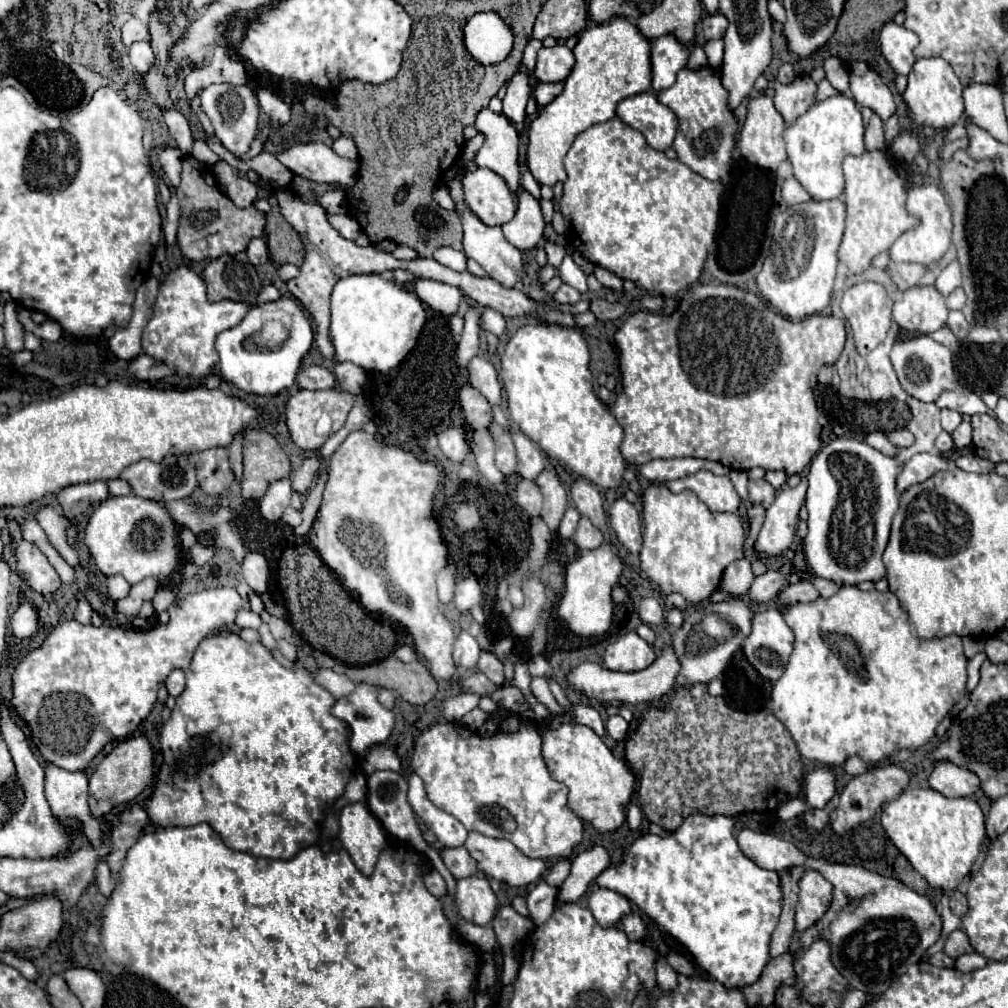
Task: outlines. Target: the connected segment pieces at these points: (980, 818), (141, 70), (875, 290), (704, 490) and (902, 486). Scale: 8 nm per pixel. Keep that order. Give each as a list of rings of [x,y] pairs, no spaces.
[[[906,787],[894,801],[882,807],[882,827],[912,867],[932,885],[944,891],[956,889],[970,873],[986,837],[984,815],[972,797],[948,799],[932,789]]]
[[[134,43],[128,51],[128,59],[138,75],[146,75],[156,63],[156,57],[152,53],[150,43]]]
[[[858,283],[858,285],[852,285],[844,293],[840,307],[842,307],[842,313],[844,313],[846,321],[852,327],[856,349],[858,349],[860,355],[866,355],[868,351],[872,351],[878,343],[882,343],[886,339],[886,333],[888,333],[888,329],[892,325],[894,301],[886,295],[882,285],[878,285],[878,283]]]
[[[698,471],[696,475],[688,475],[686,479],[666,481],[666,485],[672,493],[680,493],[684,489],[694,491],[698,499],[714,513],[736,513],[740,505],[740,495],[726,475],[718,477],[710,471]]]
[[[928,453],[914,455],[912,459],[906,461],[902,471],[898,473],[896,489],[902,495],[908,487],[912,487],[916,483],[924,483],[928,477],[932,477],[934,473],[948,469],[948,467],[950,467],[950,463],[938,455],[928,455]]]

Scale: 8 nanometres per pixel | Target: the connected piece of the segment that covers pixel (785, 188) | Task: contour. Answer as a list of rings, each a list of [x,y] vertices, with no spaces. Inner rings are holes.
[[[790,177],[790,179],[786,179],[782,183],[782,197],[784,197],[784,201],[788,205],[796,205],[796,203],[802,203],[802,201],[810,199],[810,195],[806,193],[806,189],[794,177]]]

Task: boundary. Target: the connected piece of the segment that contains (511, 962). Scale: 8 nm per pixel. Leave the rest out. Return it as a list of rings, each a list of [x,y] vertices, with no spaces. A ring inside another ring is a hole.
[[[512,955],[504,957],[504,969],[502,969],[502,979],[500,979],[502,985],[508,985],[508,983],[512,983],[516,979],[518,967],[520,967],[520,963],[518,963],[516,957],[512,957]]]

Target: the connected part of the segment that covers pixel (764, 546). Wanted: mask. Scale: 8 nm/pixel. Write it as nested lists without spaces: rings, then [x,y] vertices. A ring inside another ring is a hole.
[[[804,475],[796,489],[784,487],[776,495],[776,501],[766,509],[762,529],[754,543],[754,551],[760,557],[782,555],[794,541],[796,527],[798,527],[798,509],[804,503],[804,495],[808,489],[806,483],[808,479]]]

